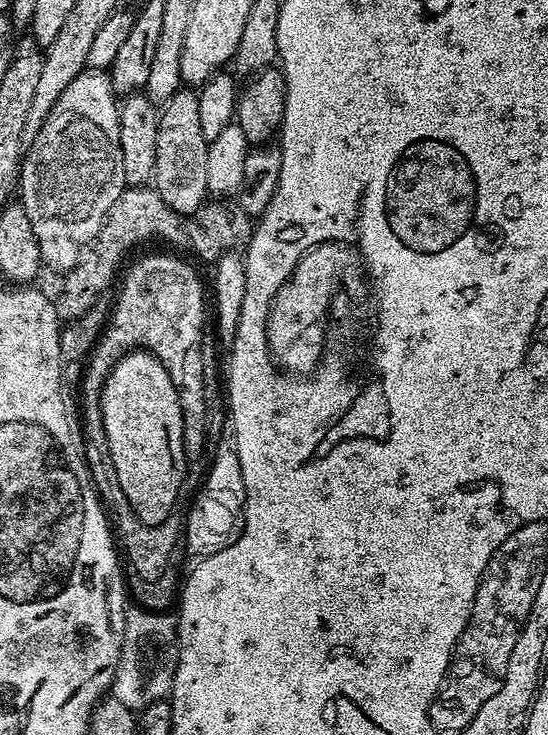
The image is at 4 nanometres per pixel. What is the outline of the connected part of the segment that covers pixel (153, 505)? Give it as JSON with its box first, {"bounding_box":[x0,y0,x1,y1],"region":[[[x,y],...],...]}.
{"bounding_box":[101,354,184,526],"region":[[[125,354],[105,378],[101,390],[102,422],[105,424],[106,442],[110,458],[114,460],[118,484],[133,513],[143,524],[158,526],[177,511],[176,499],[184,484],[184,435],[182,434],[183,412],[179,404],[178,390],[170,380],[166,366],[151,354]]]}

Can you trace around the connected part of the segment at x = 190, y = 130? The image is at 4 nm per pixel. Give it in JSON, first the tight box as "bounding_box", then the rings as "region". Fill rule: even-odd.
{"bounding_box":[152,90,210,218],"region":[[[181,90],[175,92],[158,112],[158,146],[152,180],[162,202],[166,202],[170,210],[185,218],[204,207],[210,196],[206,182],[209,140],[202,134],[202,121],[198,119],[199,101],[195,91]]]}

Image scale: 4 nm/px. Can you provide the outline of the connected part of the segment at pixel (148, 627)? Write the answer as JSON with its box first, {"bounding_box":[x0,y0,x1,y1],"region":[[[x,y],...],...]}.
{"bounding_box":[110,607,177,712],"region":[[[129,607],[125,611],[123,624],[123,646],[120,651],[115,678],[110,689],[111,697],[135,712],[141,712],[146,705],[167,699],[171,695],[173,678],[177,668],[176,621],[169,613]]]}

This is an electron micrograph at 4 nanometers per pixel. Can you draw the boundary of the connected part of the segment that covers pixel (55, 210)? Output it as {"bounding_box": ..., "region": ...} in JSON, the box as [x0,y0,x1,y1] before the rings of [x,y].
{"bounding_box":[18,70,127,272],"region":[[[85,70],[53,100],[48,113],[40,121],[36,137],[27,145],[26,155],[20,161],[18,200],[34,227],[41,263],[47,269],[50,267],[61,272],[72,269],[80,260],[84,244],[91,243],[97,236],[114,203],[127,187],[125,171],[122,170],[117,93],[112,91],[112,81],[107,71]]]}

